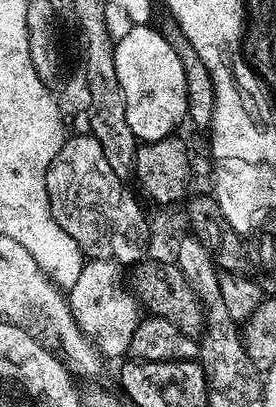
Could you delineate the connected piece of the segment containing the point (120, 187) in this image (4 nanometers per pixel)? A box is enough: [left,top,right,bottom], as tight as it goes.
[46,135,151,266]

